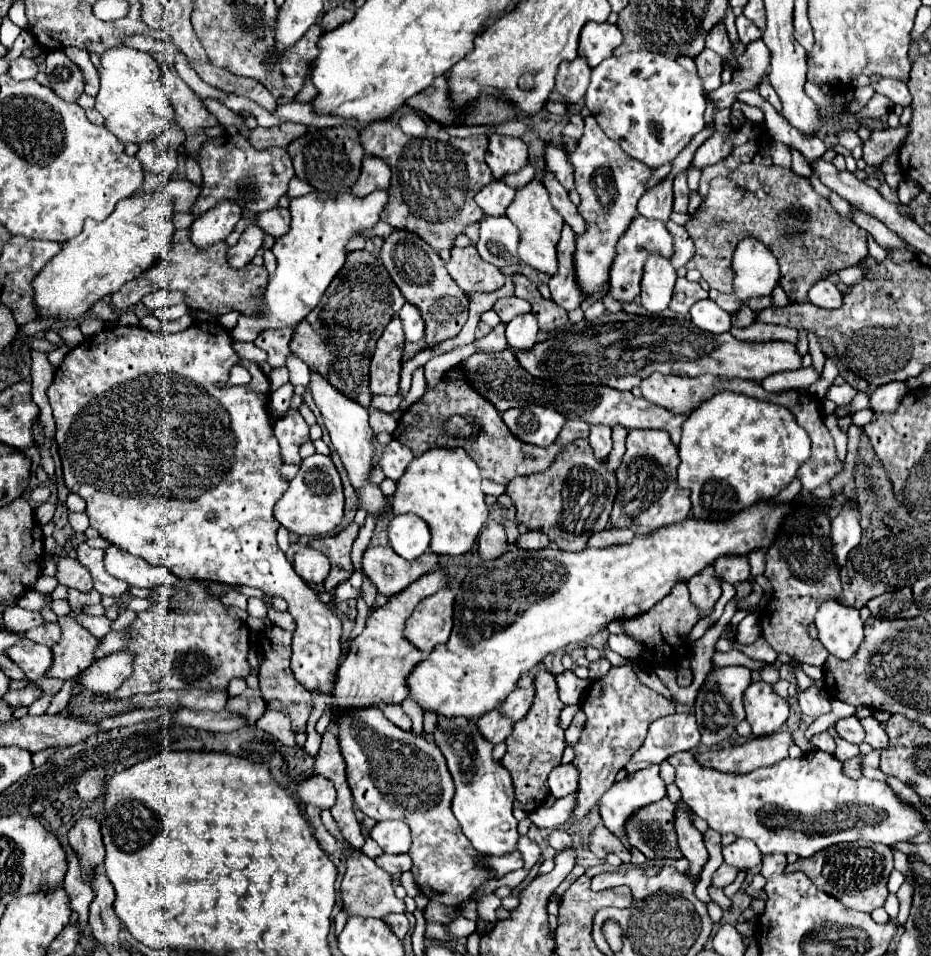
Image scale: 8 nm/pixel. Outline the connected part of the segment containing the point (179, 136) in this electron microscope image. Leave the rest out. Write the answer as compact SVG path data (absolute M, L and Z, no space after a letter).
M172 120L170 126L158 138L140 144L136 158L142 162L146 172L170 176L176 168L178 162L176 148L182 144L182 140L184 140L184 132L176 124L176 120Z

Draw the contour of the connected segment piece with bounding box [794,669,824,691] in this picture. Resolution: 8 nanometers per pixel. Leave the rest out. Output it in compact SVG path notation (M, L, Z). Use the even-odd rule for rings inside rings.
M801 669L794 670L794 673L796 676L798 687L801 691L806 690L806 688L808 688L808 686L812 686L812 684L818 684L819 689L824 688L823 679L812 680L812 678L808 678L808 676L806 676L806 674L804 674L804 672Z

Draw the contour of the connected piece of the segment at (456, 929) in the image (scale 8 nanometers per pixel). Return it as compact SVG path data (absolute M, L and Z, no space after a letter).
M457 917L449 924L449 932L457 937L468 937L477 929L476 921L466 920L465 918Z

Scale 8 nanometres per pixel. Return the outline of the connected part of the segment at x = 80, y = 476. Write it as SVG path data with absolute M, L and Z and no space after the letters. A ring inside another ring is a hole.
M194 322L188 330L182 330L178 334L160 334L160 332L150 332L140 326L116 326L116 328L106 328L96 336L86 338L82 344L72 348L62 364L56 368L54 382L46 390L48 402L52 406L52 414L56 420L56 444L58 444L58 454L62 460L62 470L64 470L64 482L70 492L76 492L82 496L88 504L86 514L90 518L90 526L100 532L102 538L106 538L110 544L144 558L152 566L164 566L172 574L184 580L210 580L210 582L220 582L228 584L234 588L240 586L252 586L258 588L266 594L282 596L288 602L288 612L296 620L296 632L292 640L292 672L302 682L312 696L322 696L330 698L330 690L334 686L336 670L342 658L340 652L340 634L342 634L342 624L340 618L320 602L318 594L298 578L294 572L292 564L286 560L284 552L276 544L276 532L278 532L278 522L272 514L274 504L282 498L286 492L288 482L278 476L278 468L282 466L280 460L280 446L278 440L274 438L272 432L272 418L268 414L268 400L270 400L270 382L266 374L258 368L258 364L240 360L232 348L232 336L228 334L226 328L222 328L218 322ZM234 364L242 364L250 370L252 380L246 386L226 386L230 368Z

